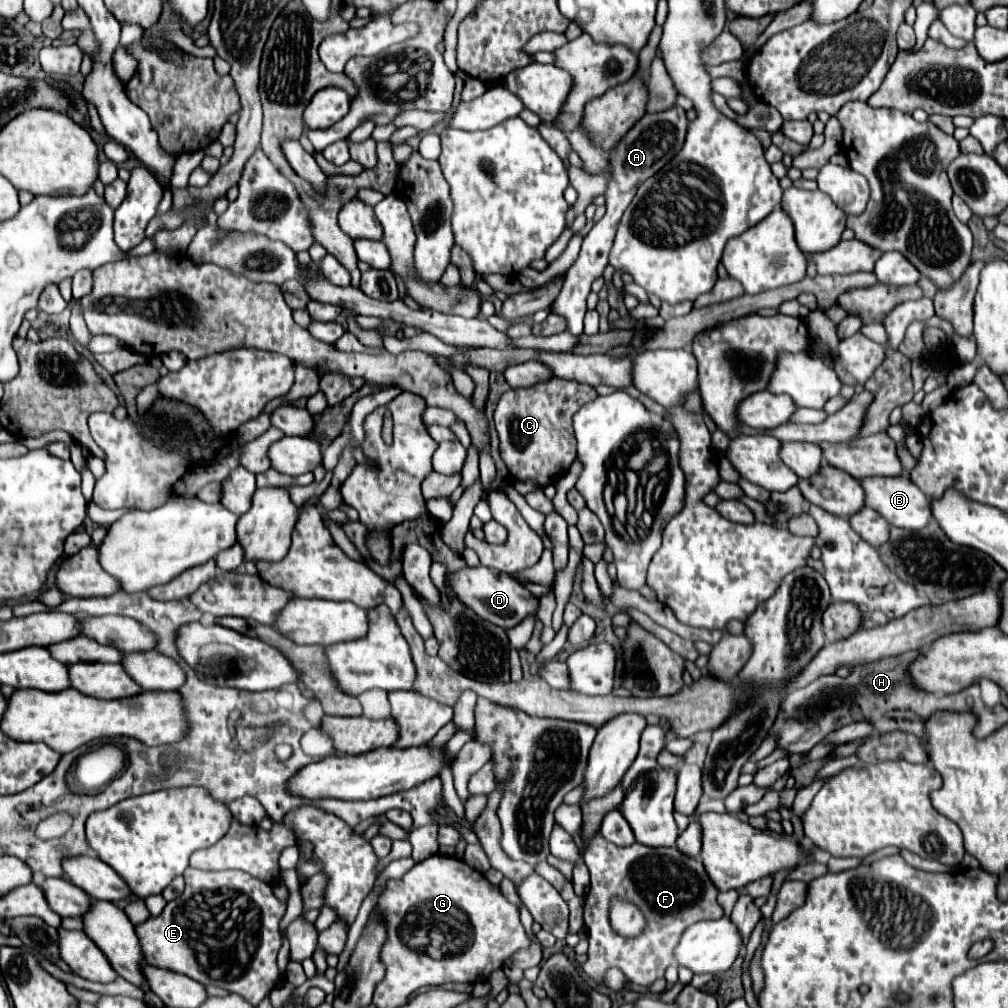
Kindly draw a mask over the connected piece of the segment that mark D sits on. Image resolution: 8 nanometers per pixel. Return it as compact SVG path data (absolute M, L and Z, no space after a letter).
M465 566L457 572L451 572L451 576L447 576L447 582L451 584L449 588L455 592L455 598L461 604L465 604L475 614L479 614L479 618L489 620L491 624L497 624L505 630L519 624L525 616L533 614L539 604L537 598L511 574L505 574L501 570L487 568L487 566L475 566L475 568Z

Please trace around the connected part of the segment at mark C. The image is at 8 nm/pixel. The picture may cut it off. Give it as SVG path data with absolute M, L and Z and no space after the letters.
M551 378L543 384L535 384L533 388L517 388L517 390L509 390L501 396L497 410L495 410L495 426L499 432L499 450L501 450L501 458L509 470L509 476L513 476L515 480L529 480L533 478L533 482L537 482L539 488L545 488L549 484L555 484L571 466L573 458L577 456L577 440L573 434L573 416L575 412L593 402L597 398L597 390L589 384L581 384L575 380L561 380L561 378Z

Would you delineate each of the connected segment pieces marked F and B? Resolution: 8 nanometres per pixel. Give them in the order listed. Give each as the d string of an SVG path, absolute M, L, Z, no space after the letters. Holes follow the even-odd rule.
M599 832L587 840L585 864L591 872L591 890L585 898L585 926L589 928L589 960L583 964L583 972L601 984L607 968L619 968L625 976L649 988L657 978L665 976L665 970L675 962L673 952L681 934L695 922L721 918L723 910L717 904L717 890L711 886L701 860L681 854L677 848L649 848L633 844L627 848L607 842ZM613 896L635 902L645 918L647 932L635 940L615 936L609 926L609 900Z
M871 476L863 478L861 486L865 490L865 506L879 512L891 526L919 530L919 526L925 526L931 518L929 498L907 476Z

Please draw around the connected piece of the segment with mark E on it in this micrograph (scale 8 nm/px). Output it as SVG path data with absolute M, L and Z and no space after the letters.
M187 868L183 876L185 892L171 900L159 916L135 926L145 962L185 974L203 986L213 984L241 994L253 1006L259 1006L281 980L277 968L279 922L287 904L275 898L267 882L239 870L205 872Z

